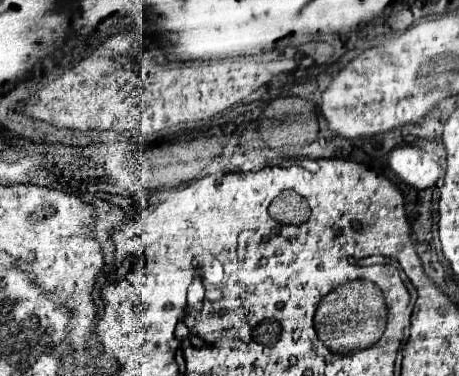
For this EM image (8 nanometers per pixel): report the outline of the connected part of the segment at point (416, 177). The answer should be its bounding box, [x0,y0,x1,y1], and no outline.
[390,145,440,189]

